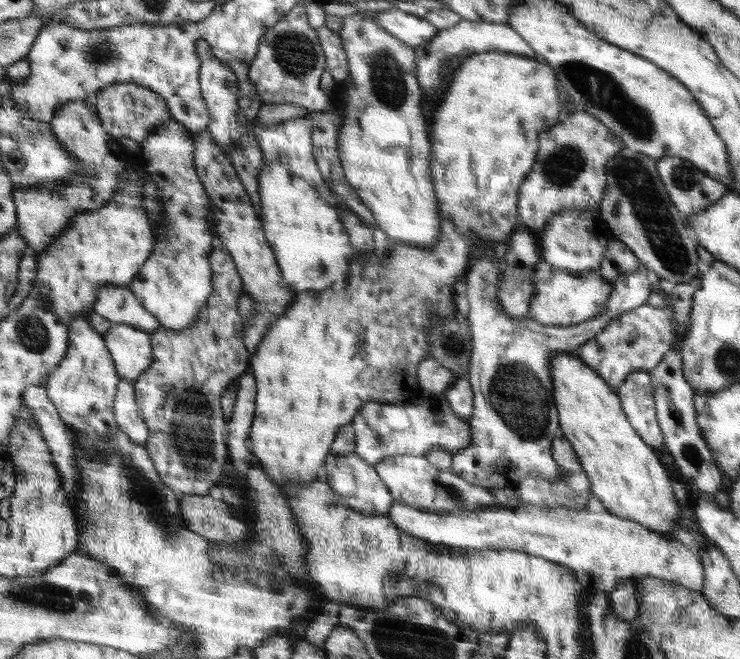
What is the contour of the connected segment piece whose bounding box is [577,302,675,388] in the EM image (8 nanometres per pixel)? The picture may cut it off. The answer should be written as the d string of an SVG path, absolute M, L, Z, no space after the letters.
M646 302L612 319L599 335L582 344L577 351L589 368L595 370L607 384L618 388L632 372L651 372L658 367L660 360L671 351L674 341L671 313L666 308L655 308Z

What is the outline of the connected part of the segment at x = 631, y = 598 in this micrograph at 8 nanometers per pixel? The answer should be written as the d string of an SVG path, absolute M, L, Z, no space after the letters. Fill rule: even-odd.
M625 580L620 582L615 590L608 591L608 603L610 603L610 611L619 620L627 622L637 619L640 612L638 606L638 587L634 581Z

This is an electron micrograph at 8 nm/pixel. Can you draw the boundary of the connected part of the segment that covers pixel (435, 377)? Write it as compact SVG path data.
M428 358L418 364L418 382L423 394L432 397L453 386L453 373L436 358Z

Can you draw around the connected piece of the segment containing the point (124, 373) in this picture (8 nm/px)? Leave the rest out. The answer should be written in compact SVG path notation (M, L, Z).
M118 324L105 335L122 380L136 384L155 364L153 335L129 324Z

